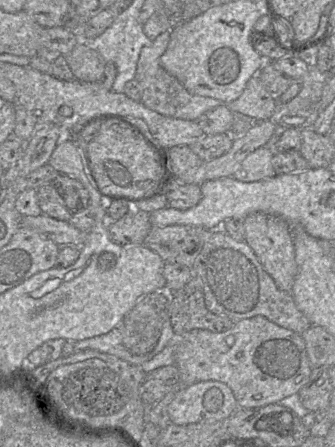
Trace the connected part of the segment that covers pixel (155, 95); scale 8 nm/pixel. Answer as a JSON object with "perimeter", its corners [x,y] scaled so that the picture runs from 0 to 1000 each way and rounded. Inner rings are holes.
{"perimeter":[[[493,69],[454,92],[451,103],[430,105],[418,116],[403,177],[421,197],[421,228],[445,244],[501,262],[588,268],[609,251],[669,228],[636,217],[564,206],[528,174],[481,148],[478,130],[496,114],[504,92],[507,69]]]}

